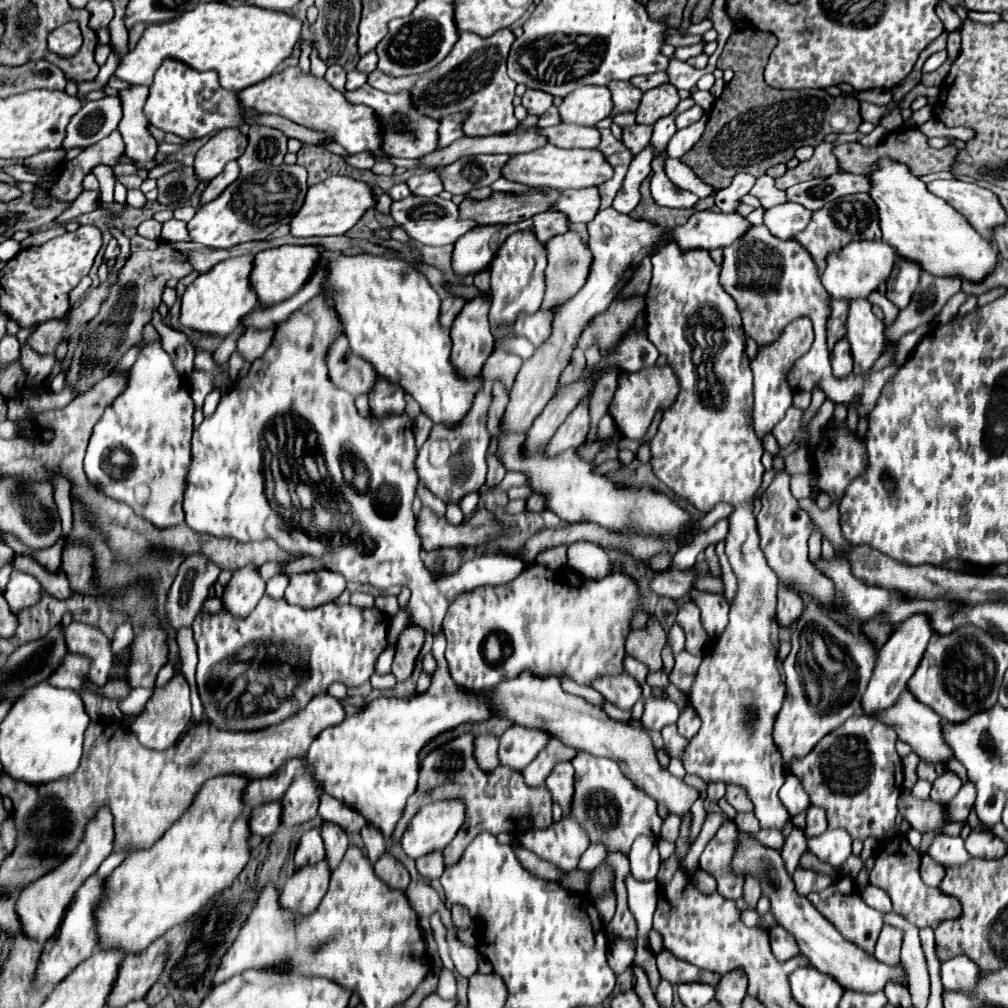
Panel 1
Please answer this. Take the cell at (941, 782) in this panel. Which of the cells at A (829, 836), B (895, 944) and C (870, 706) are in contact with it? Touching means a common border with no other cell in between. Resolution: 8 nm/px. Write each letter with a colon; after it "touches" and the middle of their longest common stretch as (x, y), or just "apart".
A: apart
B: apart
C: apart

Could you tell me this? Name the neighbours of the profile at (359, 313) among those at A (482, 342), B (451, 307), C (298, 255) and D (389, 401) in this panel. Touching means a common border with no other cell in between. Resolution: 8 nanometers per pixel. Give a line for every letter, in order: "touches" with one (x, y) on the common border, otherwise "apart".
A: touches (453, 364)
B: touches (438, 317)
C: touches (320, 258)
D: touches (392, 382)

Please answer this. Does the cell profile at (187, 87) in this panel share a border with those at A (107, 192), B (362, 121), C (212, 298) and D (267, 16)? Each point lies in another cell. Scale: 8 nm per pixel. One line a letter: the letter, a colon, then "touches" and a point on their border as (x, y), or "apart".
A: apart
B: touches (283, 117)
C: apart
D: touches (193, 69)

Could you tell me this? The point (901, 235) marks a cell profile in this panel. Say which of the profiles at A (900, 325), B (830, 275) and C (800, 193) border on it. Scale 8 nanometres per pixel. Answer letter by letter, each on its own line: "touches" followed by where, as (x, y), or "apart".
A: touches (943, 276)
B: touches (891, 247)
C: touches (871, 183)

